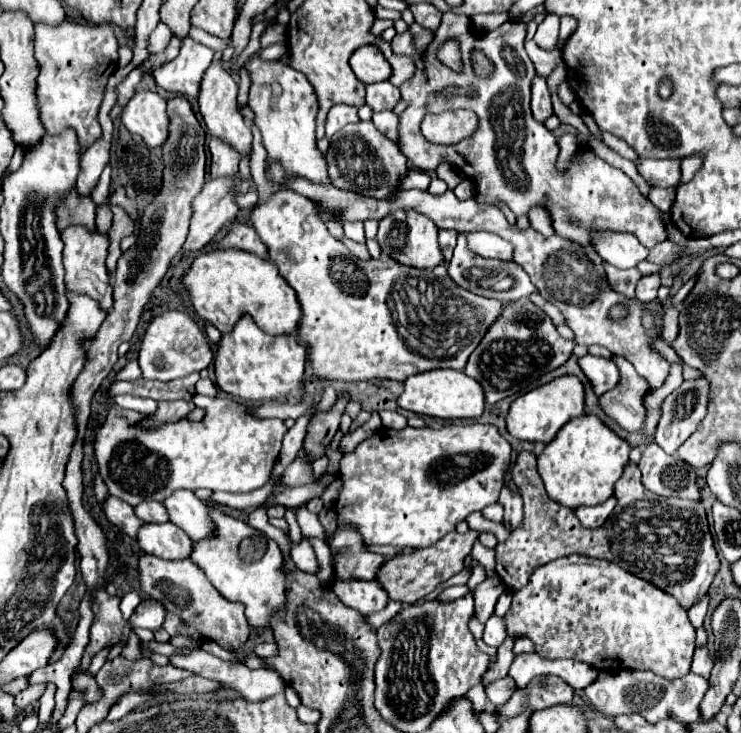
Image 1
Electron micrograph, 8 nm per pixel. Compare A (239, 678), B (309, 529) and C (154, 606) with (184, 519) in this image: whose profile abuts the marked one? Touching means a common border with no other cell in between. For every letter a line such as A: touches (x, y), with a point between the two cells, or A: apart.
A: apart
B: apart
C: apart

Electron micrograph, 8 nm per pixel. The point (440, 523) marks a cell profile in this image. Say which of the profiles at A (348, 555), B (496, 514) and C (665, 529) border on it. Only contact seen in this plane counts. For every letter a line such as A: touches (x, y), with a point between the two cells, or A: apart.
A: touches (356, 531)
B: touches (488, 505)
C: touches (508, 469)

